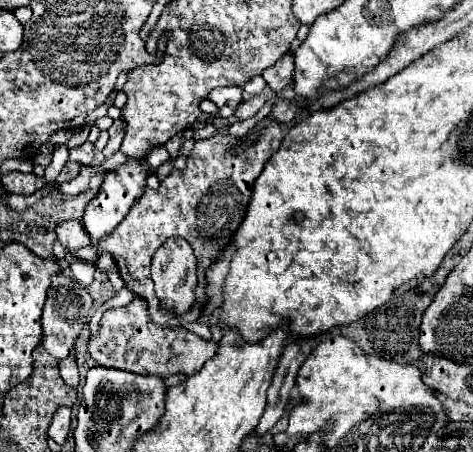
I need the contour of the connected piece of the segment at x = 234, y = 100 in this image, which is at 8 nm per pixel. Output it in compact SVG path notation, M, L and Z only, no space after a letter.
M220 87L214 89L208 99L216 105L216 107L236 107L242 101L242 87Z

